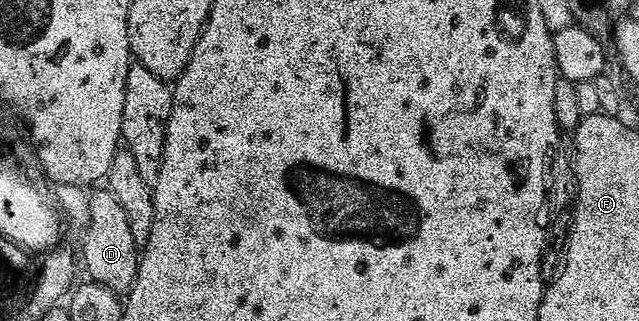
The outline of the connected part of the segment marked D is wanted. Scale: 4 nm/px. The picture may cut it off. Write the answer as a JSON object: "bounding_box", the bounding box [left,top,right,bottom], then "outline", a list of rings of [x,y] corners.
{"bounding_box":[80,191,140,295],"outline":[[[109,191],[94,193],[90,199],[90,224],[85,226],[86,242],[80,248],[84,269],[90,272],[89,280],[96,285],[104,285],[119,295],[129,294],[138,278],[140,247],[132,239],[132,223],[120,205],[120,199]]]}

